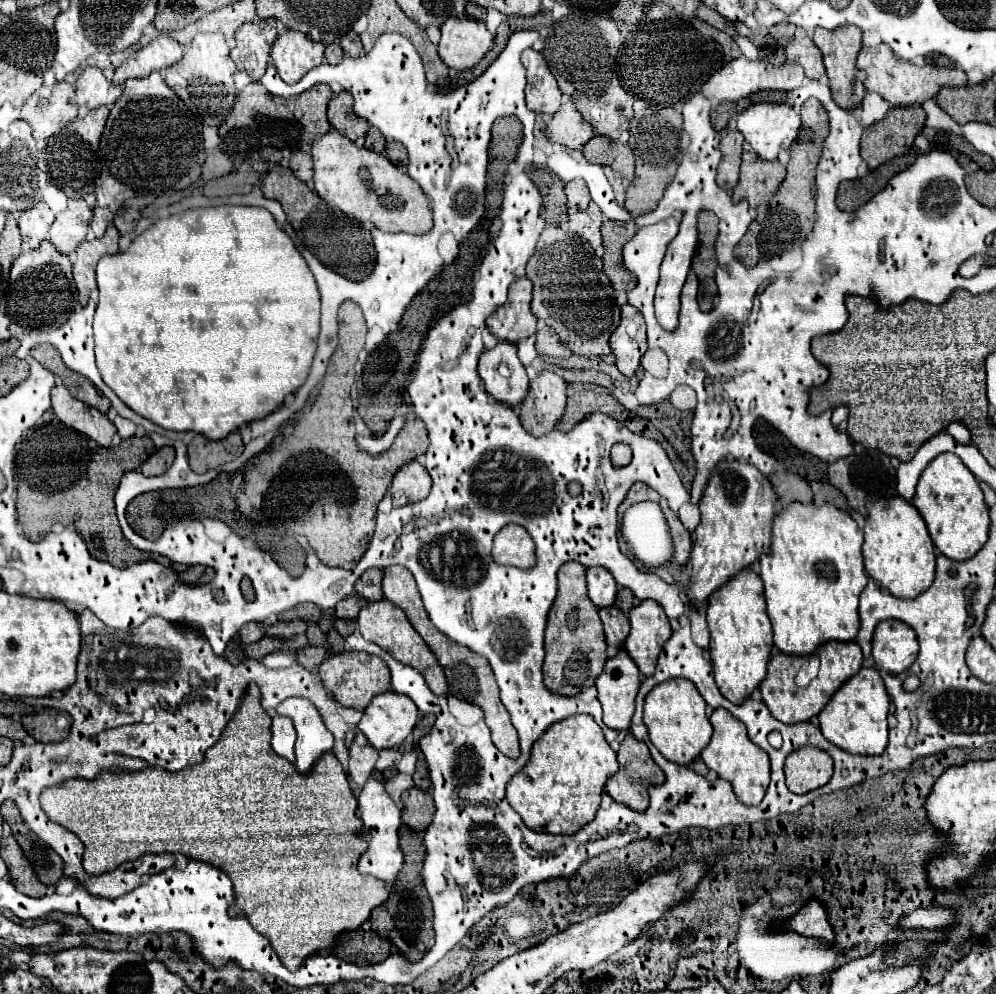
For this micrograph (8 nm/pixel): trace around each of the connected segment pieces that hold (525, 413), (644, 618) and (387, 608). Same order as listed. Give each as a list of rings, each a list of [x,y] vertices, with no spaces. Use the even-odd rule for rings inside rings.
[[[552,371],[540,373],[532,383],[528,397],[520,407],[520,421],[524,429],[534,435],[542,437],[550,433],[556,423],[562,419],[566,409],[566,383]]]
[[[640,601],[640,605],[630,611],[630,623],[632,629],[624,649],[634,659],[642,675],[650,677],[656,669],[656,661],[664,643],[672,635],[670,621],[656,601]]]
[[[382,599],[382,601],[374,601],[374,603],[368,603],[366,607],[360,609],[358,613],[358,627],[360,627],[360,633],[366,641],[372,641],[376,643],[378,647],[382,647],[384,651],[388,651],[394,659],[398,659],[400,663],[406,663],[406,665],[412,665],[416,671],[420,671],[426,679],[426,685],[432,689],[432,693],[436,695],[446,695],[448,693],[448,685],[446,685],[446,677],[444,677],[444,671],[436,659],[436,655],[428,649],[426,641],[418,635],[418,631],[410,625],[410,621],[406,619],[404,611],[400,607],[396,607],[394,603]]]

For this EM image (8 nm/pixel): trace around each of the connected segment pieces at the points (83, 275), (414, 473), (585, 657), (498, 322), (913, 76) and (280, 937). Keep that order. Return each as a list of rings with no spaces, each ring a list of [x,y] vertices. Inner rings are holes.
[[[110,227],[104,237],[94,239],[94,241],[84,241],[78,245],[76,255],[74,255],[74,283],[78,289],[78,301],[84,307],[88,303],[90,291],[96,287],[96,265],[102,255],[114,255],[118,251],[118,231],[116,227]]]
[[[418,461],[404,465],[396,473],[396,479],[392,481],[392,487],[390,487],[394,507],[422,501],[424,497],[428,497],[430,487],[432,487],[432,479]]]
[[[576,561],[564,563],[558,571],[558,595],[548,615],[544,649],[544,683],[558,695],[574,697],[582,689],[592,687],[608,659],[602,621],[586,593],[586,567]]]
[[[520,277],[512,283],[508,301],[486,319],[486,325],[492,335],[500,341],[520,343],[526,337],[536,333],[536,317],[530,311],[532,301],[532,283],[526,277]]]
[[[888,45],[878,47],[862,47],[858,55],[858,67],[866,71],[866,89],[872,93],[882,95],[890,107],[906,107],[906,105],[922,105],[926,99],[932,99],[938,95],[942,87],[962,87],[966,85],[966,73],[962,69],[948,69],[948,67],[936,67],[936,65],[924,65],[918,67],[910,61],[898,59]]]
[[[252,683],[238,711],[226,725],[224,737],[220,737],[218,743],[206,751],[202,763],[186,767],[178,773],[168,773],[156,767],[120,773],[102,771],[94,781],[72,779],[64,785],[44,789],[40,795],[40,805],[50,821],[80,837],[86,847],[84,869],[90,875],[114,871],[118,865],[136,861],[146,853],[180,853],[188,859],[210,863],[228,873],[234,887],[234,905],[230,907],[230,917],[248,917],[248,923],[272,941],[280,961],[290,971],[296,971],[306,957],[334,947],[342,933],[354,931],[368,921],[372,909],[388,899],[392,887],[372,875],[362,877],[358,871],[358,859],[368,849],[368,843],[362,839],[362,821],[356,815],[358,803],[340,761],[332,753],[326,753],[310,773],[298,773],[290,761],[284,761],[272,753],[270,721],[270,715],[260,705],[260,689],[256,683]],[[248,793],[292,793],[292,797],[300,801],[300,809],[312,817],[312,837],[308,837],[308,841],[292,841],[292,845],[280,845],[276,861],[252,861],[252,857],[256,857],[256,849],[252,849],[248,841],[224,845],[224,837],[216,837],[216,833],[212,833],[212,825],[192,825],[192,821],[224,821],[224,809],[228,809],[228,805],[236,805],[236,801],[244,801]]]

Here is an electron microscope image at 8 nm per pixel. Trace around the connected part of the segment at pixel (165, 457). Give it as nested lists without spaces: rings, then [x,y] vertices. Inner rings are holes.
[[[162,447],[154,455],[150,455],[148,461],[142,465],[142,475],[146,475],[146,477],[162,475],[172,465],[172,461],[174,461],[174,449]]]

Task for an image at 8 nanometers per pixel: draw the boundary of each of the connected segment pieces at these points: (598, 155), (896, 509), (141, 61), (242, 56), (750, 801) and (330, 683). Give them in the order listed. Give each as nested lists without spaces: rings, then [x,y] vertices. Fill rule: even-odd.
[[[592,137],[584,145],[582,153],[590,163],[608,165],[618,171],[626,181],[634,179],[634,153],[628,145],[612,141],[608,137]]]
[[[902,497],[880,499],[868,505],[868,517],[864,525],[864,545],[862,545],[866,573],[900,599],[914,599],[924,593],[936,573],[936,553],[934,543],[928,535],[926,523],[912,503]]]
[[[160,35],[150,45],[138,49],[124,65],[120,65],[112,81],[120,85],[132,77],[148,77],[154,71],[162,71],[174,65],[176,61],[180,61],[180,57],[182,47],[174,39]]]
[[[274,19],[242,25],[242,29],[236,31],[236,49],[230,51],[238,71],[246,71],[254,81],[258,81],[268,67],[270,49],[276,39],[278,33]]]
[[[714,709],[710,723],[714,727],[714,735],[712,735],[708,747],[702,751],[702,759],[704,759],[706,767],[710,771],[718,773],[718,777],[730,781],[736,797],[744,805],[758,805],[764,799],[764,793],[770,783],[768,755],[764,753],[764,749],[760,749],[758,745],[754,745],[748,739],[744,725],[740,721],[736,721],[736,717],[732,717],[726,709]]]
[[[338,653],[330,659],[326,659],[320,665],[320,677],[324,687],[336,697],[336,701],[342,707],[352,707],[358,711],[364,711],[368,707],[368,703],[372,701],[372,697],[386,693],[390,689],[390,669],[388,665],[376,657],[376,655],[368,655],[368,653]]]

